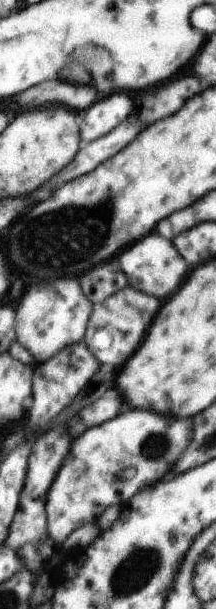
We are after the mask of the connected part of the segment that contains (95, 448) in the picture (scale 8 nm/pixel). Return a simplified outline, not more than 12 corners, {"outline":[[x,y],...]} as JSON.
{"outline":[[123,411],[73,441],[47,492],[59,547],[171,473],[191,438]]}

